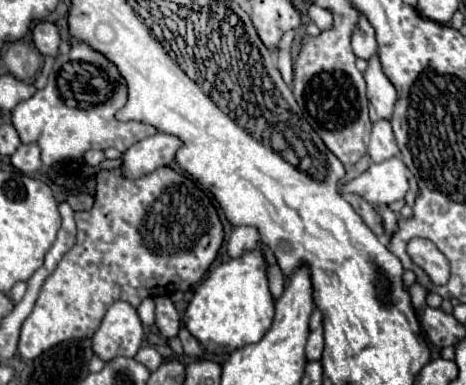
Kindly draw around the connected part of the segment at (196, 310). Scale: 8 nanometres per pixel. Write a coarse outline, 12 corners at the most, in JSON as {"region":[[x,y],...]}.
{"region":[[235,227],[229,259],[183,321],[201,343],[237,349],[275,317],[257,227]]}

